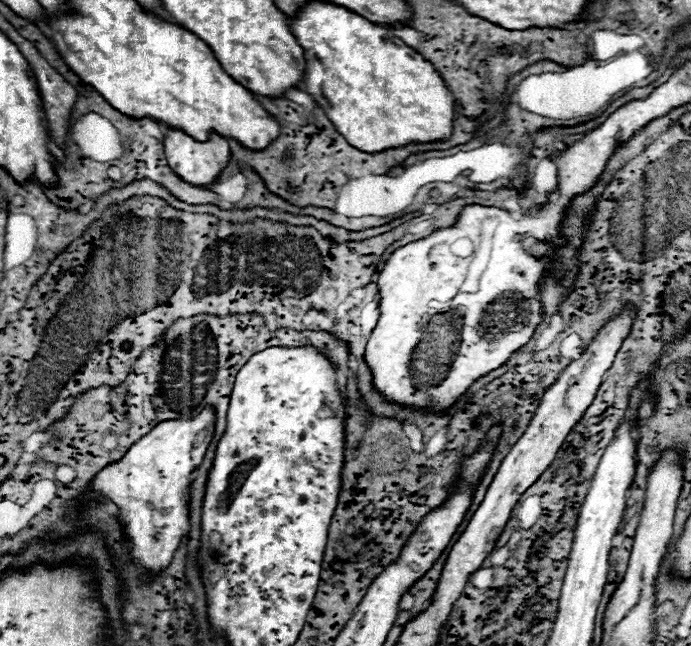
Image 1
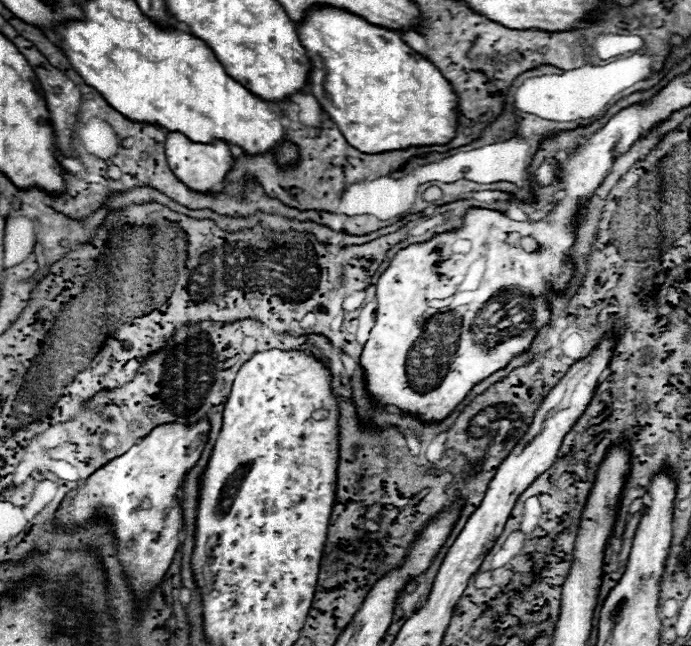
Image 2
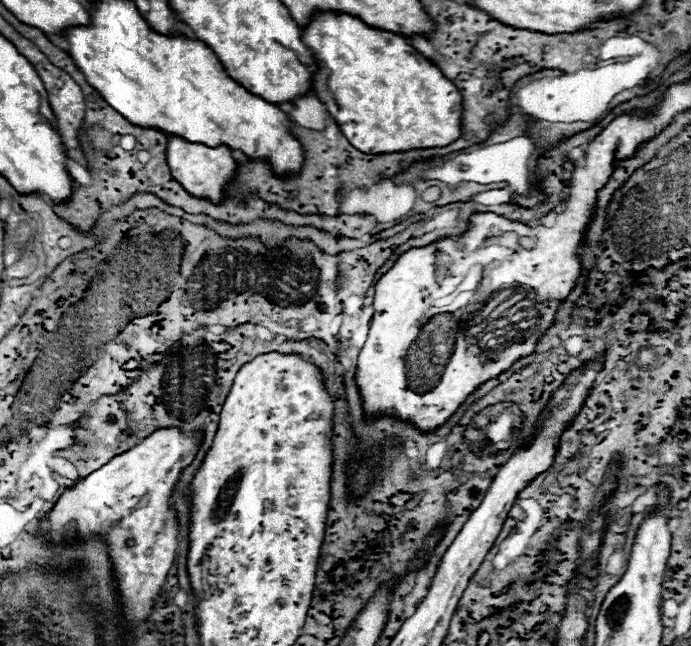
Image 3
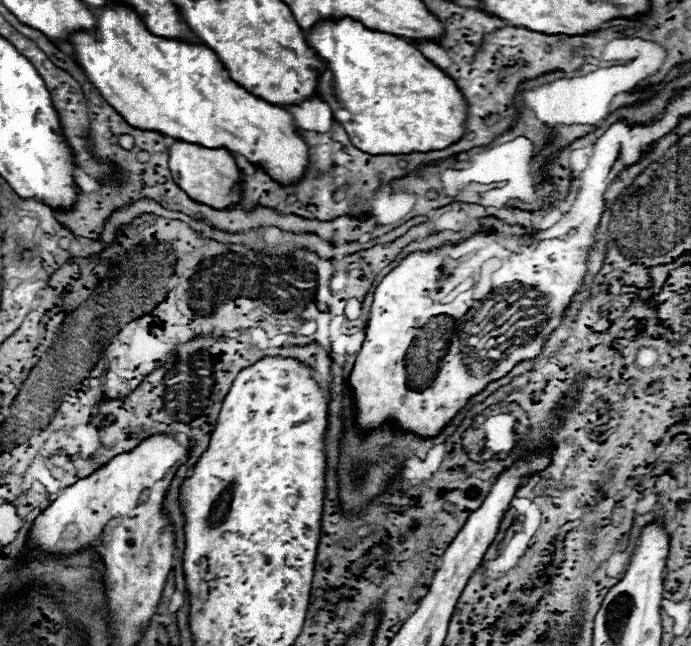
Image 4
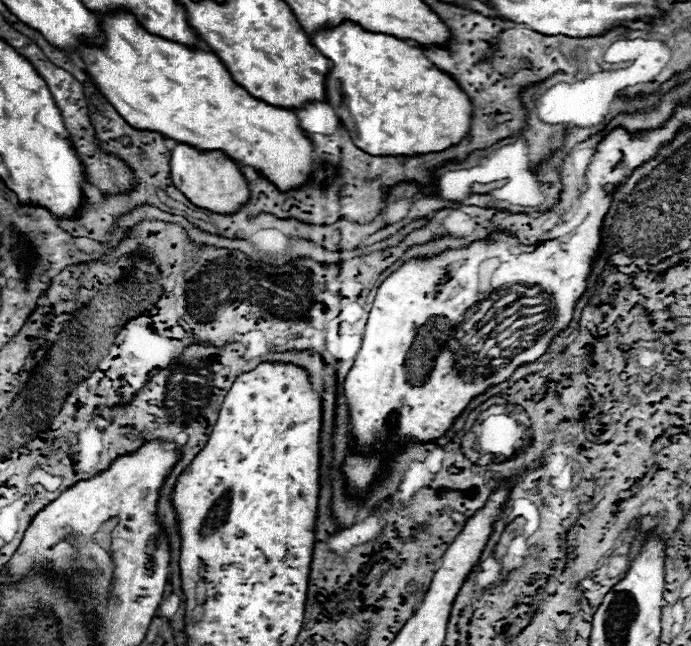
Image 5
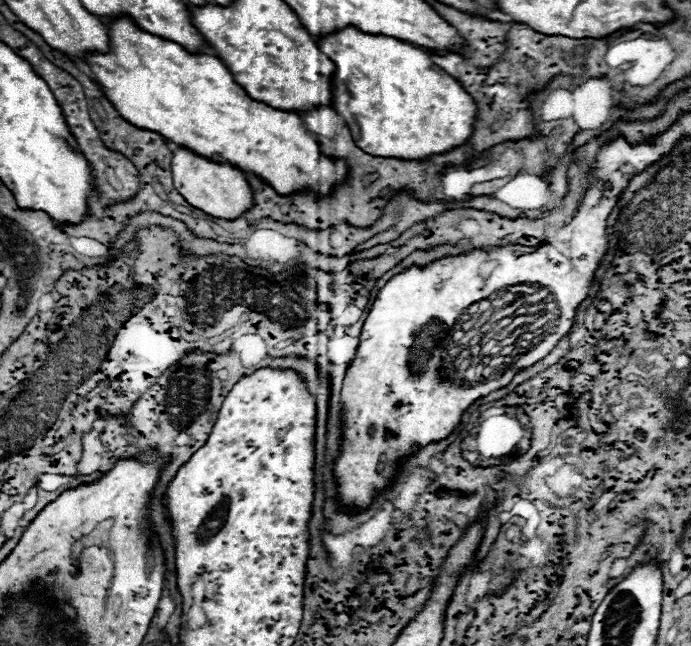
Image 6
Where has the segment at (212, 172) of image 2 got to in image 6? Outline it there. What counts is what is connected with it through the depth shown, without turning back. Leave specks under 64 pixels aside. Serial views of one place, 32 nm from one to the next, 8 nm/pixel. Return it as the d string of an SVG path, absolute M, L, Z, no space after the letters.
M178 148L174 152L172 178L174 178L176 190L184 196L184 200L212 218L222 218L232 222L254 206L250 184L240 170L228 164L216 164L206 158L200 158L198 154L192 154L186 148Z

